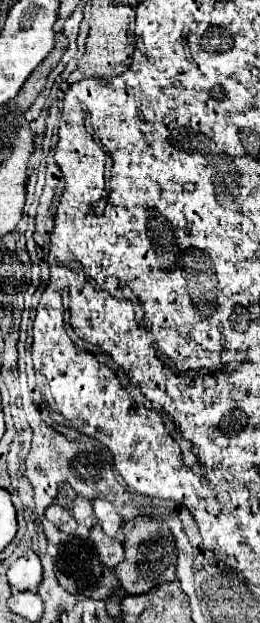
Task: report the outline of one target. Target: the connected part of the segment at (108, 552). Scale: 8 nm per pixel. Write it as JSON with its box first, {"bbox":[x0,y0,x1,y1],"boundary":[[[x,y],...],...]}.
{"bbox":[90,525,124,569],"boundary":[[[94,525],[94,527],[90,529],[90,539],[92,539],[92,545],[94,545],[94,549],[96,549],[102,565],[114,569],[114,567],[124,559],[122,541],[104,535],[102,529],[100,529],[100,525]]]}

